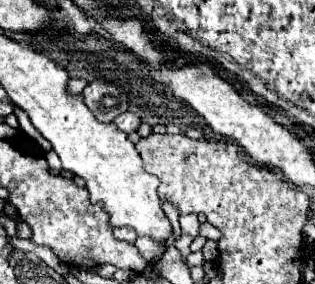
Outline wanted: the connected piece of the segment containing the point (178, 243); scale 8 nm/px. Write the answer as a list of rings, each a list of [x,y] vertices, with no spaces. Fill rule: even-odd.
[[[181,234],[180,237],[176,239],[174,242],[175,247],[178,250],[180,250],[180,253],[185,263],[187,262],[187,257],[191,253],[190,245],[192,241],[193,241],[193,238],[190,235]]]

